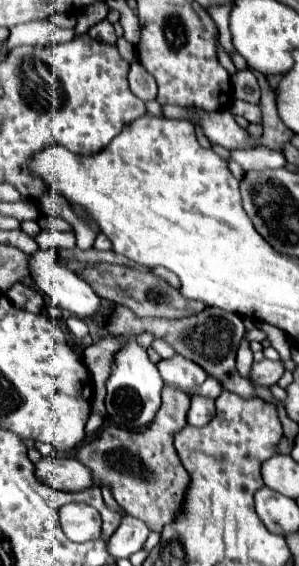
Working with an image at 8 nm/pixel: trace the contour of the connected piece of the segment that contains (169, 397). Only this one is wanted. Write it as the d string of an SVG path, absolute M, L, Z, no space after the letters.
M166 386L166 390L162 392L162 408L158 410L156 418L146 430L142 432L102 432L102 434L98 432L98 436L90 444L78 450L78 460L84 462L92 470L96 486L110 484L114 500L126 510L126 514L140 518L142 522L146 522L150 530L156 530L156 532L160 532L166 524L172 524L176 516L180 514L180 510L184 508L190 474L182 466L180 456L174 448L174 434L186 426L188 408L190 408L190 396L178 388Z

